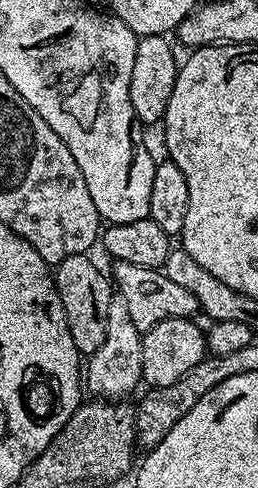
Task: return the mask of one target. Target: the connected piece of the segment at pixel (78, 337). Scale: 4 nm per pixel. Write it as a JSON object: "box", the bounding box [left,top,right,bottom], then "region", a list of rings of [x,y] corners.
{"box":[53,254,116,357],"region":[[[89,254],[64,257],[53,268],[54,284],[64,305],[64,317],[68,321],[68,333],[72,333],[72,345],[76,345],[79,356],[89,357],[104,345],[104,333],[108,321],[108,305],[116,293],[112,279],[90,260]]]}

